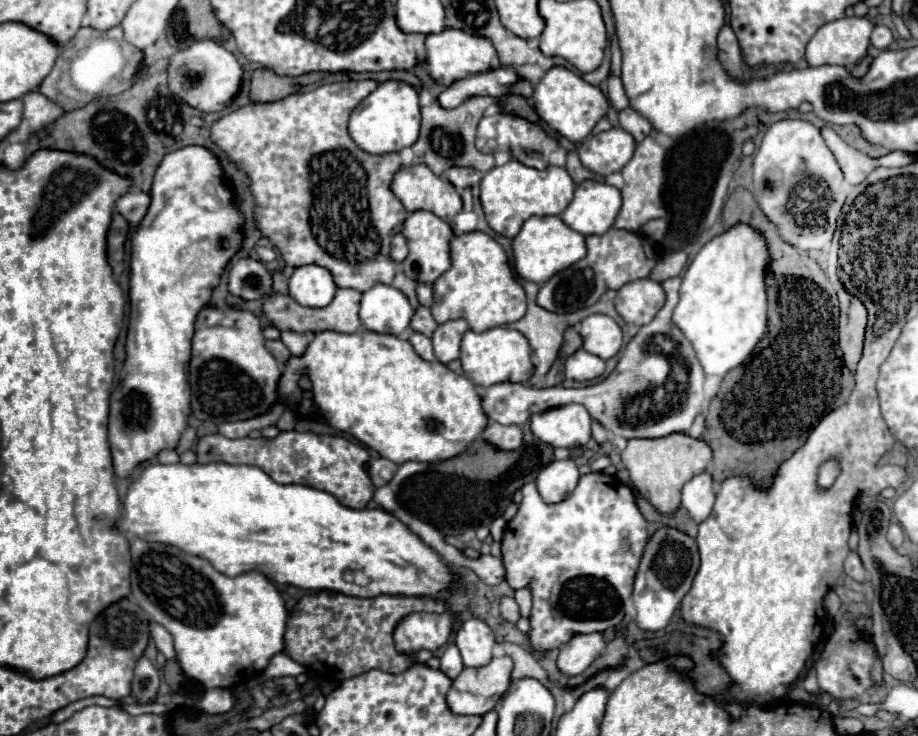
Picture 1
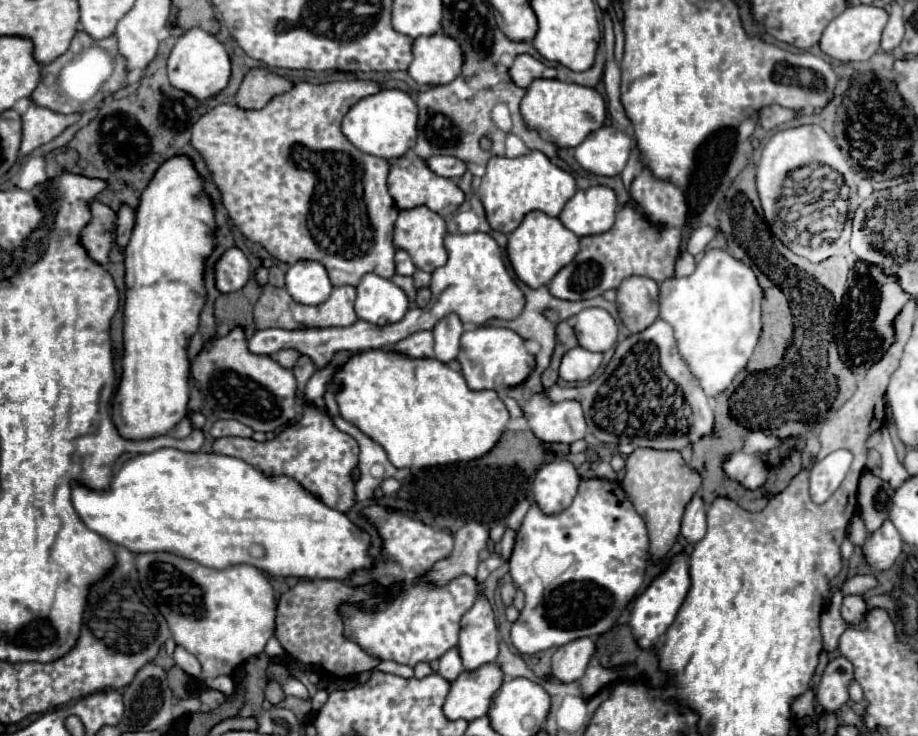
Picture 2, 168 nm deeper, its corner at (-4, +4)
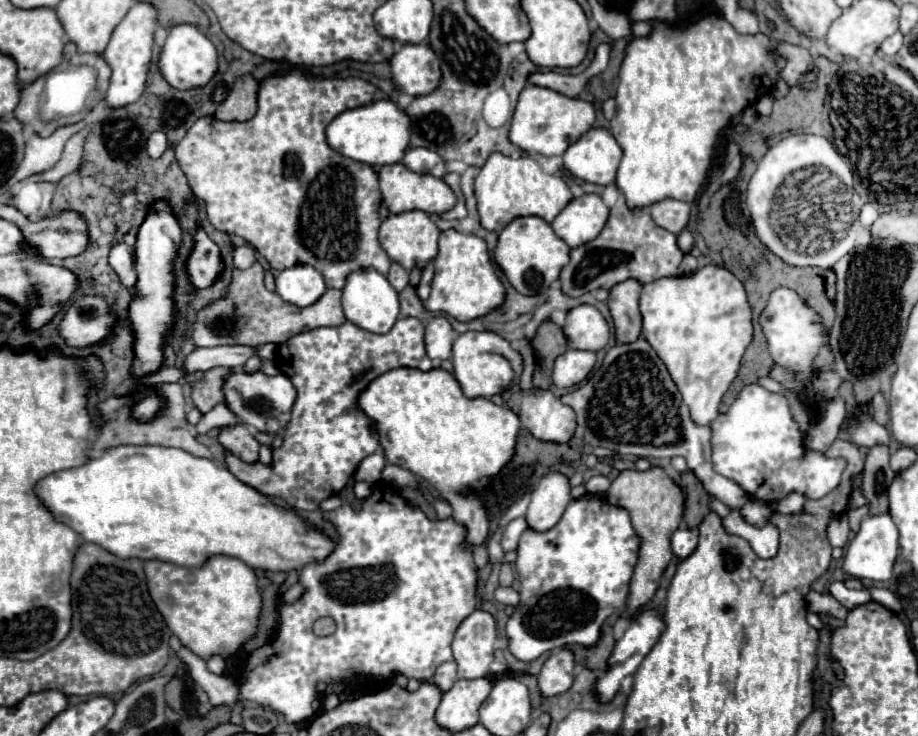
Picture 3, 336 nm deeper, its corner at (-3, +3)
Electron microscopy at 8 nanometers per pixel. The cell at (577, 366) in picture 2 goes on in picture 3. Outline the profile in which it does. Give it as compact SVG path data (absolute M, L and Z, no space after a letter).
M568 349L562 353L552 371L552 383L556 387L572 387L578 385L588 377L596 363L596 353L590 351L578 351L578 349Z

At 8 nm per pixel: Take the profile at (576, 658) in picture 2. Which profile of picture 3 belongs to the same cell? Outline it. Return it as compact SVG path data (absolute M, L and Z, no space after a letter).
M560 649L558 653L550 655L538 673L538 689L542 697L554 697L570 689L574 677L574 655L566 649Z

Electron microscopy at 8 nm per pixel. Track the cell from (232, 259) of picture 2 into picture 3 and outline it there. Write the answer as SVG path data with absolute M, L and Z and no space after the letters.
M198 229L194 235L192 253L186 259L186 275L192 281L194 287L204 289L216 281L216 277L222 271L222 257L214 241L204 233L204 229Z

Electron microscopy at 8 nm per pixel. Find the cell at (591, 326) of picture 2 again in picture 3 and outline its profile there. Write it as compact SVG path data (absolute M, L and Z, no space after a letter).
M578 305L570 309L562 331L568 339L568 347L586 351L602 349L610 337L608 323L592 305Z

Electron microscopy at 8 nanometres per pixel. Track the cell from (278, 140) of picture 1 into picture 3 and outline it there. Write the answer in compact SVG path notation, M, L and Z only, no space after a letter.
M280 61L280 71L274 73L274 75L268 75L266 79L260 81L260 87L258 87L258 111L256 111L256 115L250 121L244 121L244 123L238 123L238 121L224 123L224 121L214 121L214 119L198 119L188 129L184 139L174 147L174 153L176 153L178 165L182 167L184 175L188 177L188 185L190 185L194 197L206 203L206 217L208 217L208 221L216 229L220 229L220 231L244 237L270 263L272 269L282 271L282 269L288 269L288 267L292 267L296 263L312 265L318 273L322 273L328 289L342 289L348 273L352 273L356 269L372 267L372 269L380 271L382 275L386 275L392 261L388 259L388 255L384 253L384 249L378 243L378 227L384 221L382 195L380 195L380 189L378 189L378 175L376 175L376 171L370 165L356 165L356 161L348 161L346 157L340 157L340 153L332 153L332 149L328 149L328 143L324 141L326 125L336 115L340 115L346 109L354 109L354 107L362 107L362 105L372 103L374 101L374 91L376 91L376 87L372 83L360 79L360 77L314 79L314 75L310 75L308 71L294 67L288 61Z

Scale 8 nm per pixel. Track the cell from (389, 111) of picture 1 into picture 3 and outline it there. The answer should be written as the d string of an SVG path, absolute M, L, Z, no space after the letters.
M382 99L370 105L340 113L326 127L326 141L334 151L338 151L348 159L354 159L372 167L382 167L382 165L392 165L402 161L408 149L408 133L410 133L408 115L402 109L398 109L392 101Z

